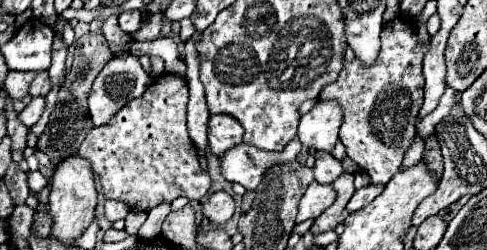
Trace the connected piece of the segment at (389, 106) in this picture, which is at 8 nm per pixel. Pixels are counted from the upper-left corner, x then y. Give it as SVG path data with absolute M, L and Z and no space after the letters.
M396 17L394 21L386 23L380 39L382 39L382 49L372 67L362 67L358 61L344 63L338 79L320 91L322 101L336 101L342 107L344 121L340 127L340 141L344 143L348 157L362 171L370 175L372 185L386 185L390 177L402 167L404 153L412 145L412 139L416 135L416 119L418 119L418 113L422 107L422 95L424 95L422 57L428 51L428 45L418 47L414 25L410 25L402 17Z

